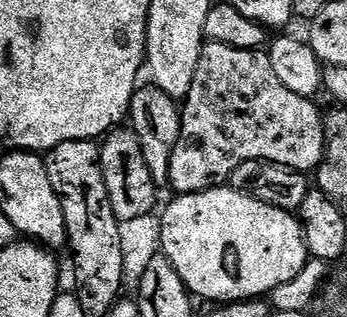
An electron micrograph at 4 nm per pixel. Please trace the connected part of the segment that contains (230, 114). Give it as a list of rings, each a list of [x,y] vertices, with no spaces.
[[[203,43],[200,62],[196,66],[196,78],[192,78],[192,90],[188,90],[182,110],[182,129],[180,138],[176,142],[176,150],[172,150],[172,162],[170,163],[170,182],[169,187],[175,188],[173,191],[178,194],[187,192],[207,192],[209,188],[217,188],[229,176],[234,173],[238,164],[243,164],[249,160],[263,160],[279,164],[285,168],[291,168],[297,172],[307,174],[313,173],[322,161],[322,155],[326,152],[326,125],[324,123],[323,109],[318,109],[314,105],[315,101],[308,96],[296,94],[293,90],[288,90],[280,79],[276,78],[276,73],[272,70],[272,62],[265,51],[259,50],[236,50],[236,46],[224,46],[223,44]]]

